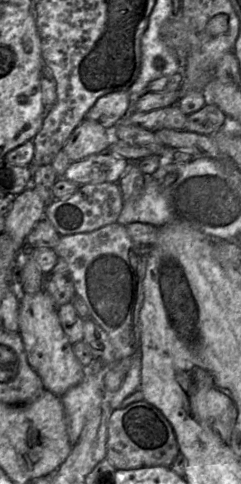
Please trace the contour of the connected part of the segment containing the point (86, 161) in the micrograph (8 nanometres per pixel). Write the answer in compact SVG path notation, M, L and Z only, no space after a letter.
M108 151L71 162L63 178L76 184L118 183L128 168L127 159Z

